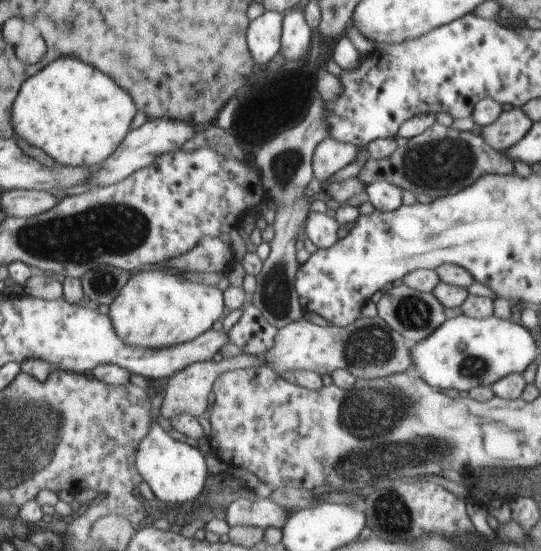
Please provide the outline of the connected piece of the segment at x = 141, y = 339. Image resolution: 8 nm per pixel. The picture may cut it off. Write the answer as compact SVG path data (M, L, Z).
M169 268L135 272L109 305L113 330L126 344L144 349L166 349L195 340L209 329L219 326L225 310L224 291L211 285L179 280Z

